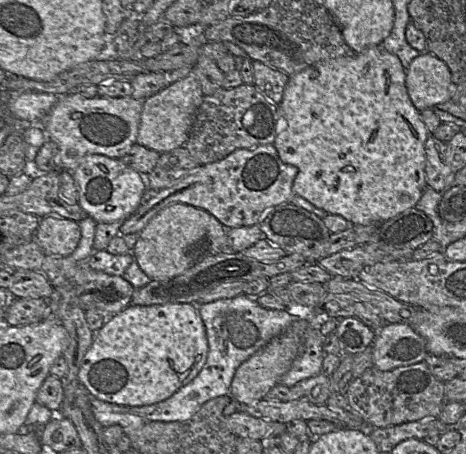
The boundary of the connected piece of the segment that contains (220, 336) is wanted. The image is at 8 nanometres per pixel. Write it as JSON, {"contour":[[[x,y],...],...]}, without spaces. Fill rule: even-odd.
{"contour":[[[241,294],[233,298],[218,299],[198,305],[208,340],[207,360],[187,385],[171,397],[146,406],[124,406],[101,401],[90,394],[93,414],[103,427],[120,425],[126,430],[135,430],[149,422],[184,422],[189,420],[208,401],[231,395],[231,383],[237,368],[273,338],[281,335],[298,319],[298,312],[266,309],[261,307],[257,297]]]}

